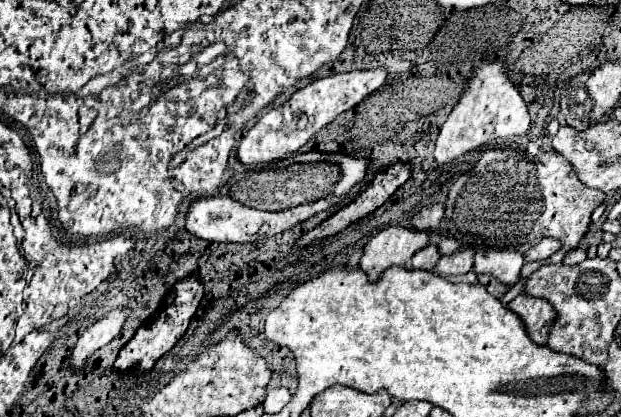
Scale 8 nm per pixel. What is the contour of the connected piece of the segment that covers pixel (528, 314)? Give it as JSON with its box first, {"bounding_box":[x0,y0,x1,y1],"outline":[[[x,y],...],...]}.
{"bounding_box":[508,293,556,343],"outline":[[[522,293],[508,303],[508,309],[518,313],[520,319],[524,319],[524,325],[528,327],[528,333],[536,343],[548,343],[552,323],[556,323],[556,309],[548,299]]]}

